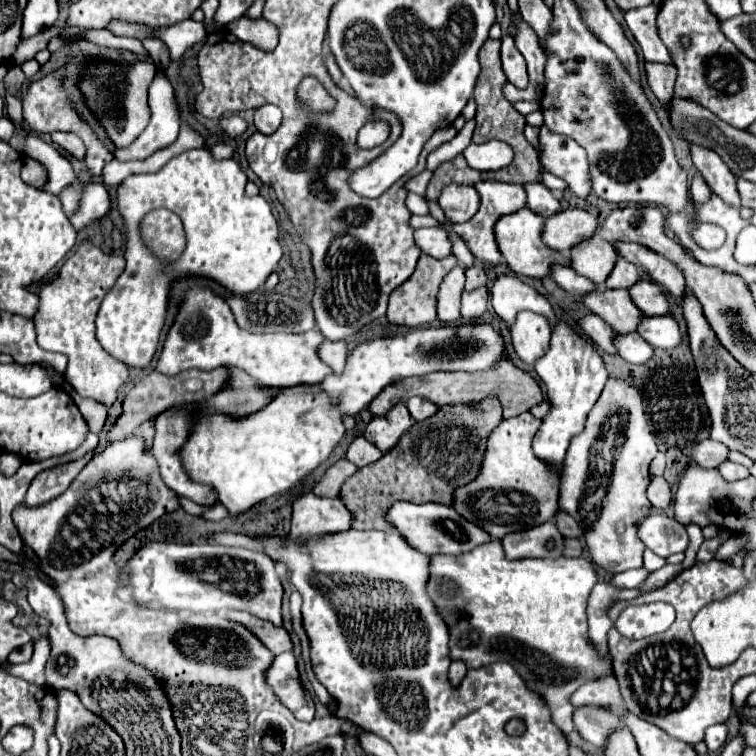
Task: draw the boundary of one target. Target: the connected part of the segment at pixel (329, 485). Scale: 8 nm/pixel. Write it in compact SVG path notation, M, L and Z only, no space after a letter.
M343 457L343 459L337 461L333 467L329 467L327 473L323 473L321 481L315 485L313 491L315 491L319 497L339 497L339 489L341 489L341 485L343 485L343 481L345 481L347 477L351 477L355 471L357 471L357 467Z

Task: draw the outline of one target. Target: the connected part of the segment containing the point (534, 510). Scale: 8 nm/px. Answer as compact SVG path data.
M521 413L511 419L503 419L495 431L491 431L487 441L487 455L483 455L483 467L479 475L473 479L473 483L467 483L463 487L457 487L453 495L451 507L473 525L487 531L493 539L503 539L511 531L525 531L535 525L541 525L559 511L557 497L559 497L559 479L551 471L551 467L543 461L539 461L531 451L531 439L535 431L539 429L541 419L535 419L531 413Z

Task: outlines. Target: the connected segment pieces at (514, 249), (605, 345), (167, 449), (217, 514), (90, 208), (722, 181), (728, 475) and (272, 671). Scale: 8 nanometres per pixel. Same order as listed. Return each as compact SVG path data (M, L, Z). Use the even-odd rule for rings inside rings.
M523 207L511 215L503 215L497 223L495 223L495 241L499 247L499 253L505 257L509 269L515 275L523 275L523 277L535 277L541 279L545 275L549 275L549 265L551 263L565 263L569 265L569 259L565 259L559 251L549 249L543 241L541 241L541 227L543 227L543 217L535 215L531 209Z
M589 313L589 315L581 317L581 319L577 321L577 325L579 325L581 333L583 333L597 349L601 349L601 351L605 351L605 353L617 353L615 347L613 347L613 343L611 343L613 329L611 329L601 317Z
M179 405L179 407L171 407L167 409L167 413L159 415L159 421L155 425L155 441L153 441L153 455L157 459L157 465L159 465L159 473L161 473L161 479L163 483L173 489L177 495L183 495L195 503L201 503L201 505L207 505L207 503L215 503L217 497L215 497L215 491L207 489L205 485L199 485L199 483L193 483L185 469L181 467L179 463L179 447L185 443L187 439L187 429L189 429L189 415L191 411L187 411L187 405Z
M215 503L215 505L211 505L211 507L201 515L201 519L205 519L205 521L221 521L225 515L227 515L225 507L219 505L219 503Z
M91 183L83 189L81 197L83 199L81 199L79 211L71 217L71 223L75 225L75 229L89 225L91 221L103 217L109 211L109 193L107 193L105 185Z
M691 145L691 155L693 155L695 167L703 175L703 179L707 181L711 191L715 195L719 195L727 205L737 207L743 218L751 218L753 212L749 208L741 206L739 193L735 187L735 177L729 171L729 167L721 161L721 157L711 149L695 147L695 145Z
M723 461L723 463L717 467L717 471L719 471L719 473L723 475L723 479L727 479L727 481L737 481L737 479L749 477L747 467L737 465L737 463L731 463L731 461Z
M291 651L281 653L273 659L271 667L267 669L265 681L273 689L277 699L287 709L291 709L299 721L311 721L315 717L315 703L313 699L309 699L309 705L307 705L307 691L299 683L297 661Z

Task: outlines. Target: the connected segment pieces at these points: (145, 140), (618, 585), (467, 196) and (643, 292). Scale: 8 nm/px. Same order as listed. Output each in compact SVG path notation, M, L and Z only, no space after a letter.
M157 73L149 87L149 107L151 119L139 139L133 141L127 149L115 151L115 159L119 161L143 161L155 151L169 147L175 143L179 133L179 113L175 111L173 85L163 73Z
M641 567L641 569L631 569L631 571L625 571L625 573L619 573L615 575L609 583L615 587L615 589L637 589L645 579L647 579L647 571Z
M447 185L439 195L439 205L451 223L465 223L479 209L479 193L473 187Z
M639 281L629 291L633 303L643 311L643 315L667 315L669 303L663 289L653 281Z

